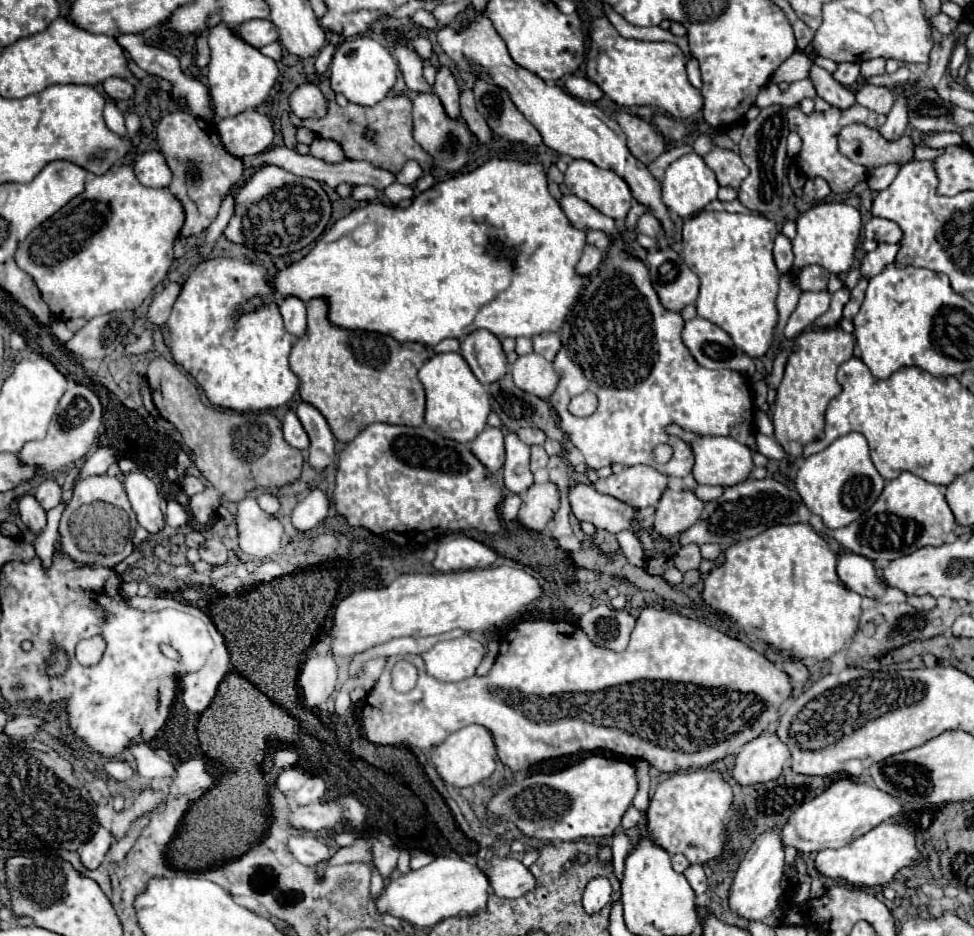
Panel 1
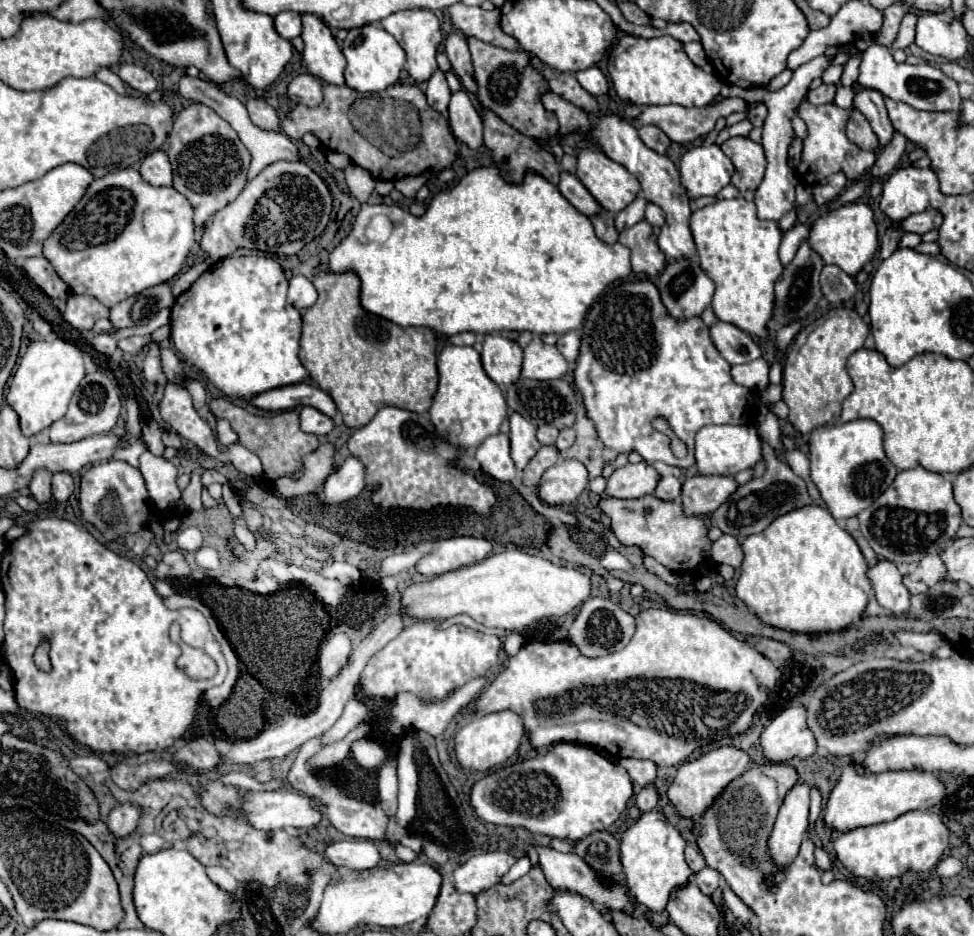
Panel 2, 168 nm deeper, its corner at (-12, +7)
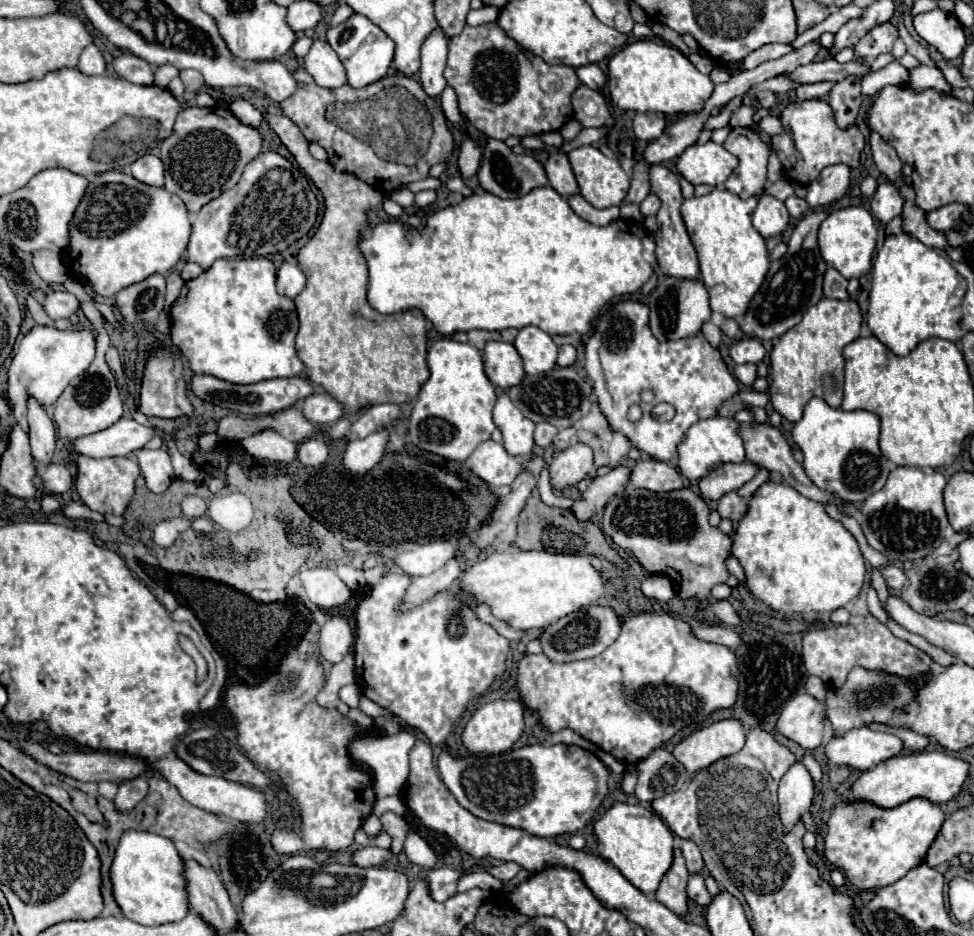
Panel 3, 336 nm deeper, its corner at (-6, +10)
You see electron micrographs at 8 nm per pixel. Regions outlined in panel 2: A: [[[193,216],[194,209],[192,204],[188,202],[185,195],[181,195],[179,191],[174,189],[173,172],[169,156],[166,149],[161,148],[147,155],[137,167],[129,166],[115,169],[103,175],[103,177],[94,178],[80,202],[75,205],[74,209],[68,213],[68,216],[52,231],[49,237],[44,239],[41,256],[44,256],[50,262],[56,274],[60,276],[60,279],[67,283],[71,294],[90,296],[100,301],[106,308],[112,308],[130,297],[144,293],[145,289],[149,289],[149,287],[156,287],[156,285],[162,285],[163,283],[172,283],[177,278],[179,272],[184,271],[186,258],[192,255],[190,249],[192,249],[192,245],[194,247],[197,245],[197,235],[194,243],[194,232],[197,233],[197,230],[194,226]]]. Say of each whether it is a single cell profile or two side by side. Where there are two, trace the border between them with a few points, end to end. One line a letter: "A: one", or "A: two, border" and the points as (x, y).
A: two, border (137, 166), (138, 172), (152, 185), (172, 186)

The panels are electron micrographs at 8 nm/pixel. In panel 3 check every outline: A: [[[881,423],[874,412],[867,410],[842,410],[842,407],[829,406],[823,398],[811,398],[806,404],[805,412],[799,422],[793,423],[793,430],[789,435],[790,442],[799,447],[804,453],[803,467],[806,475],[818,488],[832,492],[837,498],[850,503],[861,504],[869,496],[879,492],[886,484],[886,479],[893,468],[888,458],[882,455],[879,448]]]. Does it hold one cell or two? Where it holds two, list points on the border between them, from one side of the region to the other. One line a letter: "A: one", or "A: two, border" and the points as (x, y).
A: one

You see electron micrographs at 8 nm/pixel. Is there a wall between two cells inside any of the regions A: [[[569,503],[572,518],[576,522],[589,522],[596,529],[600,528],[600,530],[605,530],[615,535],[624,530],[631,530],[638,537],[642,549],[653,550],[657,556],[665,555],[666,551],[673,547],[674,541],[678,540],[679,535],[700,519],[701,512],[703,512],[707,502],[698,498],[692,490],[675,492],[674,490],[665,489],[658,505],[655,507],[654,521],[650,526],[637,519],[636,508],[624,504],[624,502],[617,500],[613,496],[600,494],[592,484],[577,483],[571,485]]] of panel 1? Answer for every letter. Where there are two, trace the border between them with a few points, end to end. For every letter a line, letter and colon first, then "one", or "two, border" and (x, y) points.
A: two, border (650, 526), (657, 536), (674, 540)

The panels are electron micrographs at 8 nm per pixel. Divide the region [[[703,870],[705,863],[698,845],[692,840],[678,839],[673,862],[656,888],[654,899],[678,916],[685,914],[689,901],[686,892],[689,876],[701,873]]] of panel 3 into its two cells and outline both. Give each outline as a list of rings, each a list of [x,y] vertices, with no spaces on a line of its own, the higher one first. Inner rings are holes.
[[[678,839],[677,845],[682,851],[682,855],[685,859],[685,864],[690,875],[698,874],[705,870],[702,853],[700,853],[700,848],[698,848],[696,843],[688,839]]]
[[[677,845],[673,853],[673,862],[656,888],[653,895],[654,899],[664,904],[666,908],[678,916],[685,914],[689,901],[686,892],[689,876],[682,851]]]

